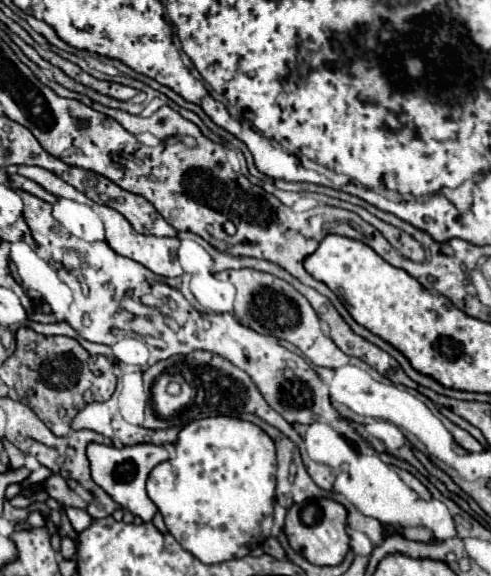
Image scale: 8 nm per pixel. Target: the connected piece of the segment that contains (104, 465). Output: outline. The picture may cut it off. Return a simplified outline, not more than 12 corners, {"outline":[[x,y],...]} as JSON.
{"outline":[[91,443],[91,477],[121,507],[153,519],[145,491],[165,447]]}

